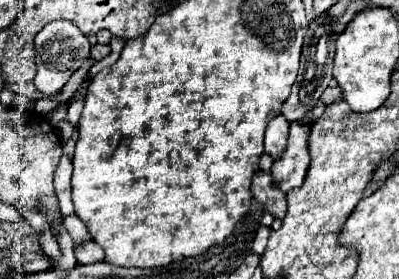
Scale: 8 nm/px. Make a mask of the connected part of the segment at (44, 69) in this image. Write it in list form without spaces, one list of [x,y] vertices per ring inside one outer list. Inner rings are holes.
[[[57,20],[47,24],[37,36],[35,36],[35,64],[37,64],[37,76],[35,76],[35,86],[41,94],[49,96],[65,86],[69,76],[83,64],[85,58],[89,58],[91,44],[87,38],[81,34],[81,30],[67,20]]]

